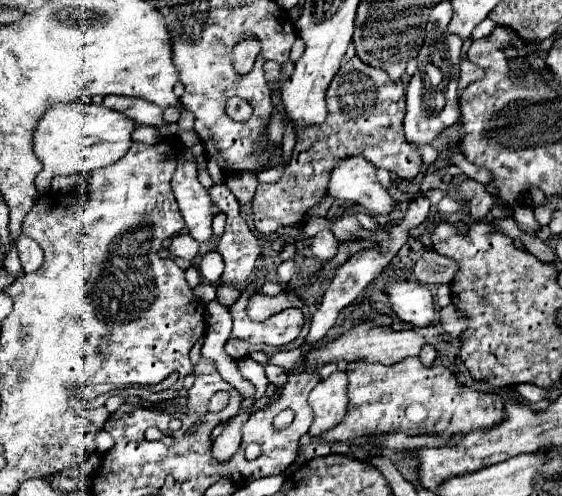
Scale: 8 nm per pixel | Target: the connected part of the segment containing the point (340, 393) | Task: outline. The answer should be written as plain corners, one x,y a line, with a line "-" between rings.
338,369
328,379
320,381
310,391
308,405
314,411
314,421
308,433
314,437
342,421
342,415
346,413
346,373

